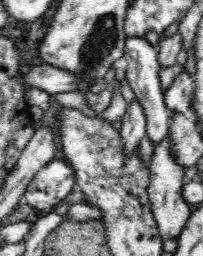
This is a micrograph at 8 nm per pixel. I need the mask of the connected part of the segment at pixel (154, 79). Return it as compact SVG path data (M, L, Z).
M127 39L122 60L127 69L125 78L128 81L128 86L132 89L134 95L136 95L138 105L140 105L146 117L145 136L147 136L150 144L156 147L160 142L164 142L164 138L168 137L167 130L169 129L169 122L171 120L171 110L166 107L165 93L161 89L158 77L161 68L157 59L157 51L144 39Z

